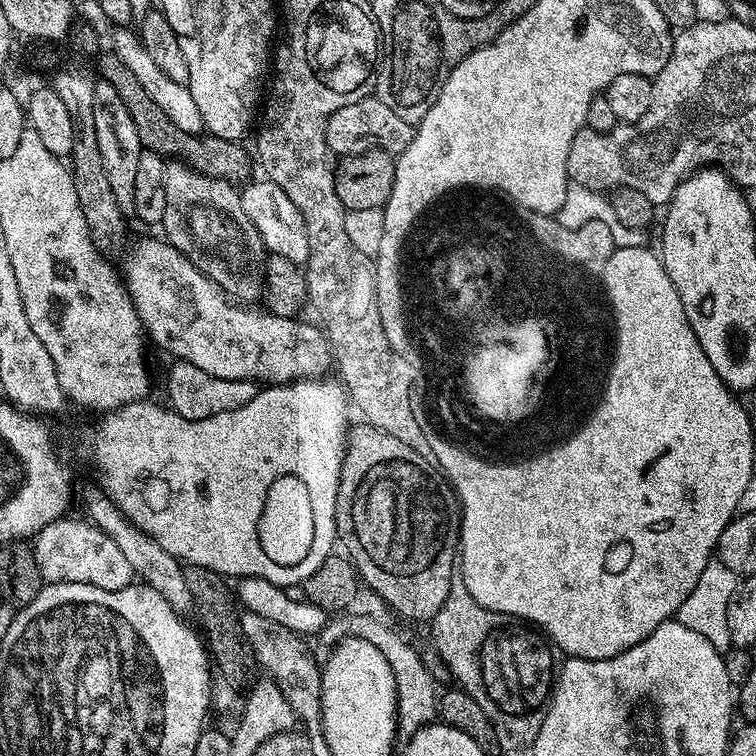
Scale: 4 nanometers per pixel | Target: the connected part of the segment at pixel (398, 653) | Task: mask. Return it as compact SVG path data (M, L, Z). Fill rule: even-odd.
M348 612L337 615L325 625L323 637L339 639L343 636L360 637L364 641L373 642L381 650L383 657L394 671L396 705L397 705L397 735L401 741L408 741L414 734L433 723L438 716L438 687L430 671L427 670L419 654L388 625L368 614Z

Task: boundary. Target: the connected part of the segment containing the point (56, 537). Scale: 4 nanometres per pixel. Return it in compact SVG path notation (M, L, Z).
M84 518L68 519L50 522L34 537L34 562L38 562L40 579L44 584L78 582L98 586L98 590L122 590L134 583L130 562L126 562L122 550L114 546L112 539L102 529Z

